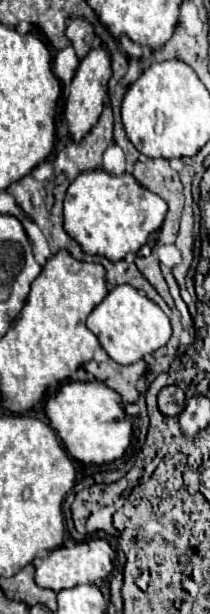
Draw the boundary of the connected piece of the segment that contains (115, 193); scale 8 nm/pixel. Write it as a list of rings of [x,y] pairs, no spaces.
[[[101,169],[81,173],[67,189],[63,207],[63,229],[73,237],[83,253],[121,261],[127,253],[137,253],[151,233],[159,231],[167,215],[167,203],[141,187],[133,175],[107,175]]]

